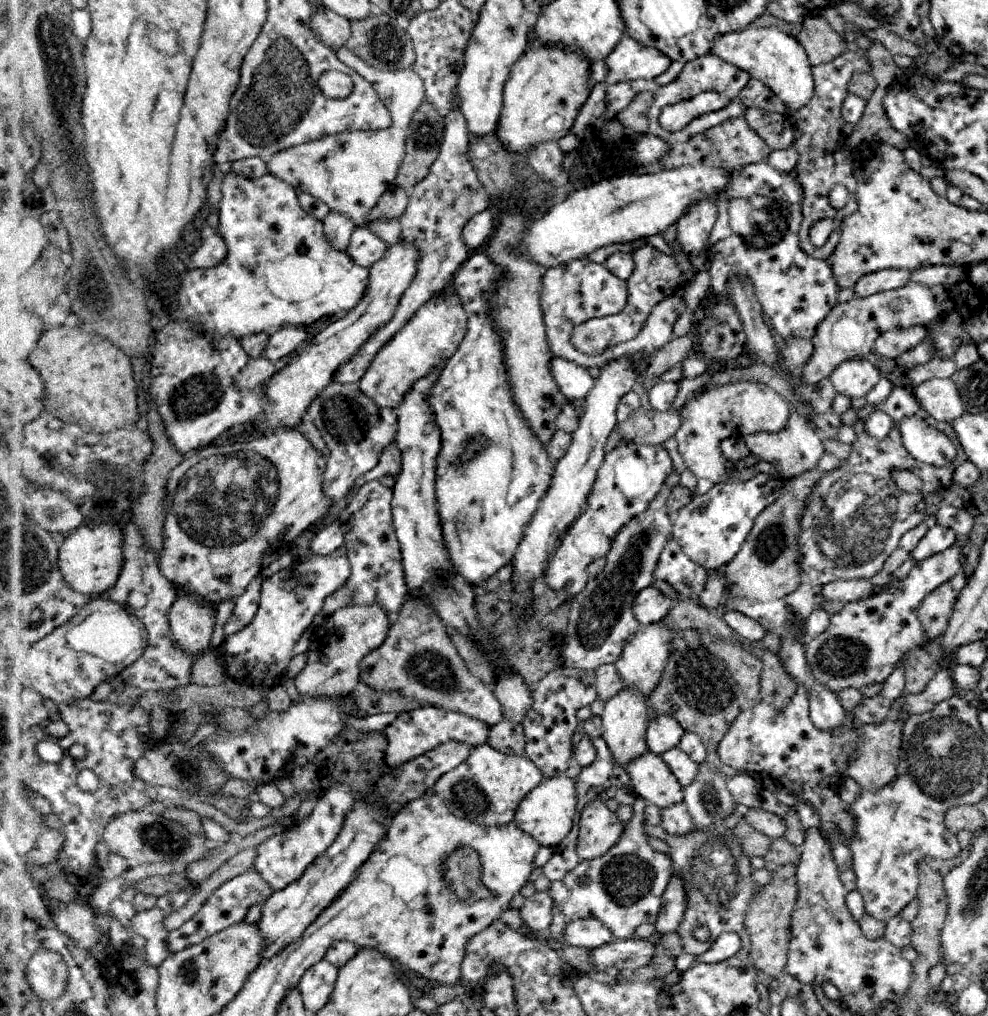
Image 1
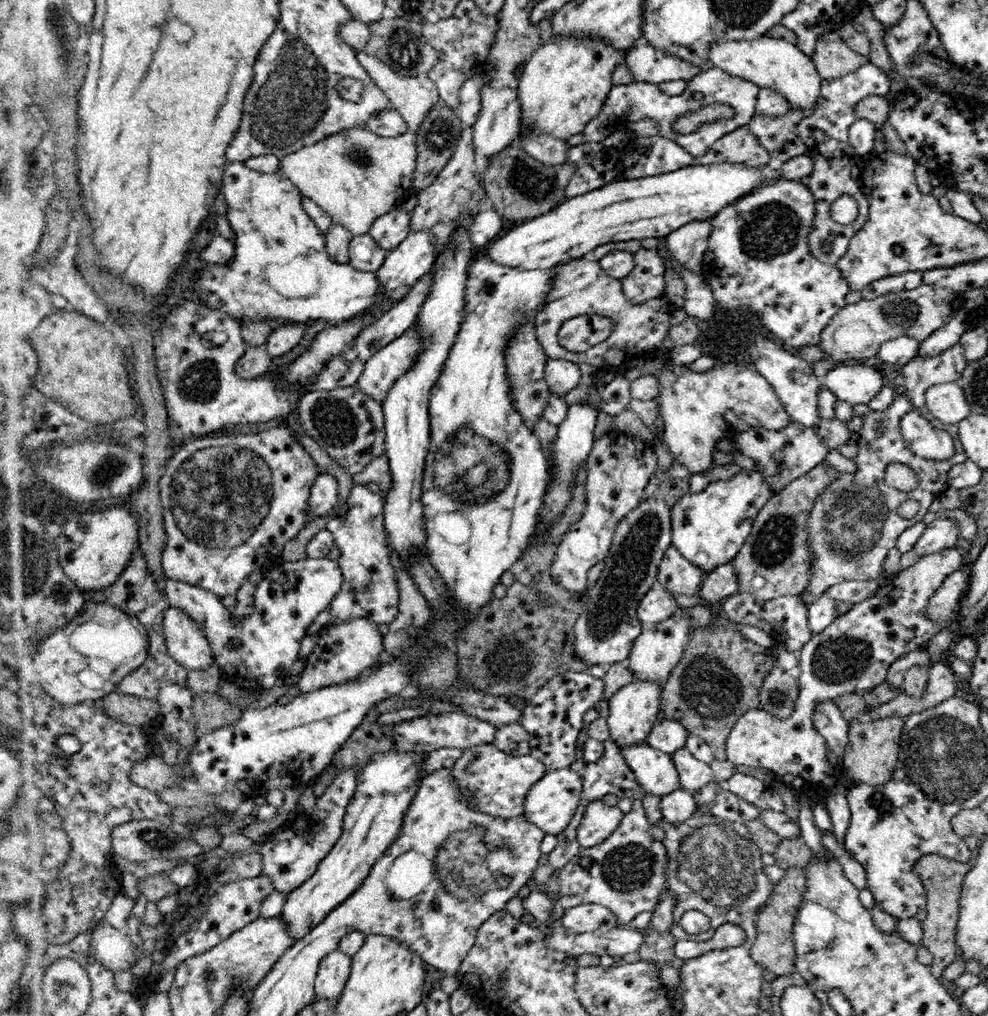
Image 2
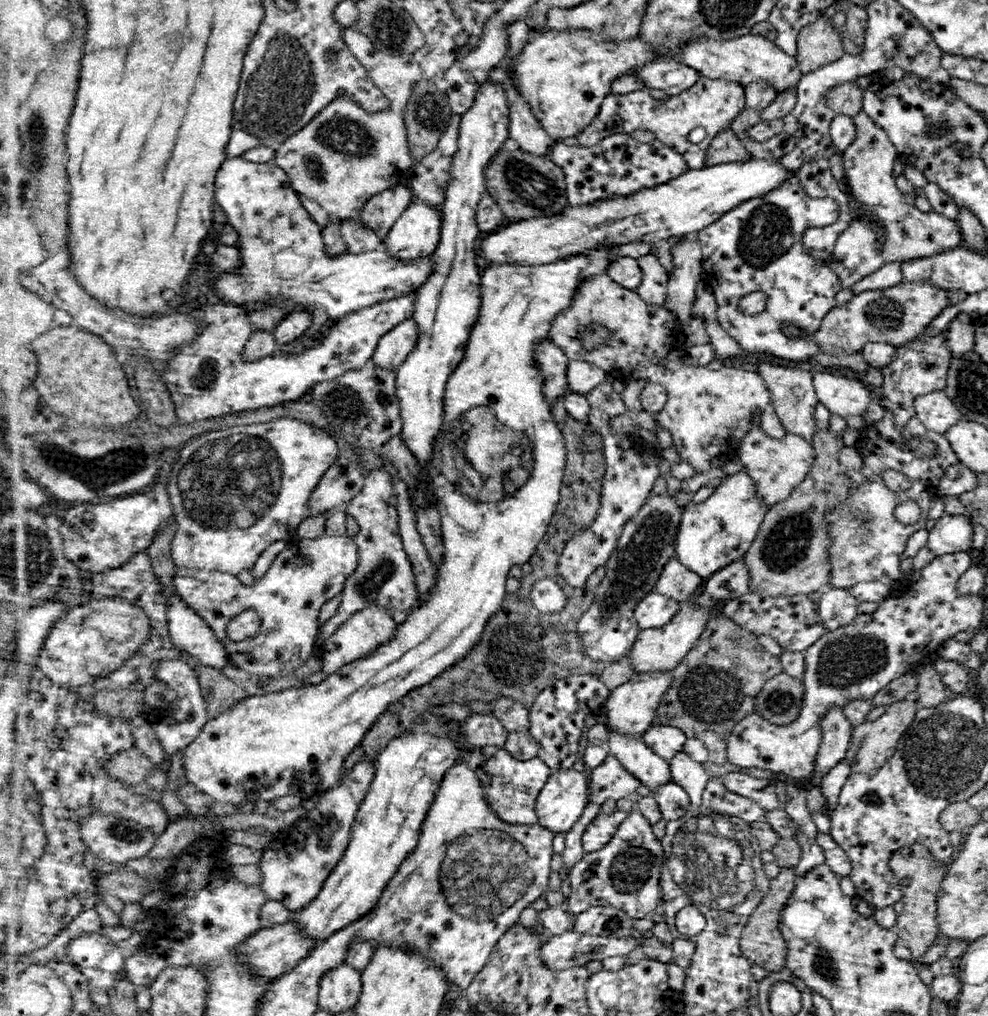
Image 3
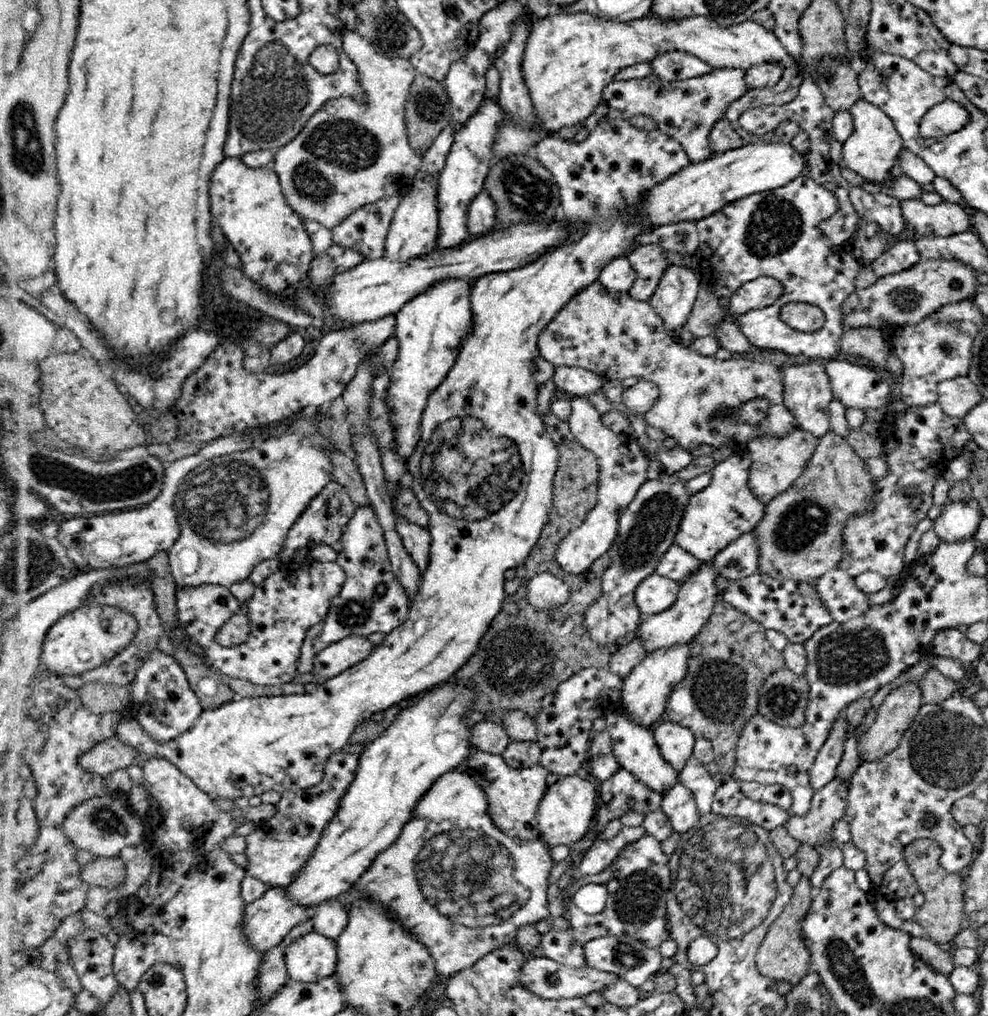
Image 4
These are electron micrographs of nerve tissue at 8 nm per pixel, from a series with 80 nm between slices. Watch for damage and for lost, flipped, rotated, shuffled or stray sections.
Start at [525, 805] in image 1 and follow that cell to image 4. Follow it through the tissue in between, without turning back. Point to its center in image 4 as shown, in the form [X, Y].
[570, 808]

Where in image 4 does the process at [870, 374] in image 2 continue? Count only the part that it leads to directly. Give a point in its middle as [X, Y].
[862, 387]

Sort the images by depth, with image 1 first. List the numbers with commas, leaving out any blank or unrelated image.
1, 2, 3, 4

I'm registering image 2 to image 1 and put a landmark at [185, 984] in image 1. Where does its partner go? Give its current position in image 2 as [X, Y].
[202, 989]

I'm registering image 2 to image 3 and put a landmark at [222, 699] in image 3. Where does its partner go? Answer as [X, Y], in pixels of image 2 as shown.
[215, 710]

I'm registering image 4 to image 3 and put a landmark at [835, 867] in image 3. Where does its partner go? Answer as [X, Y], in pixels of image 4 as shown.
[850, 865]

